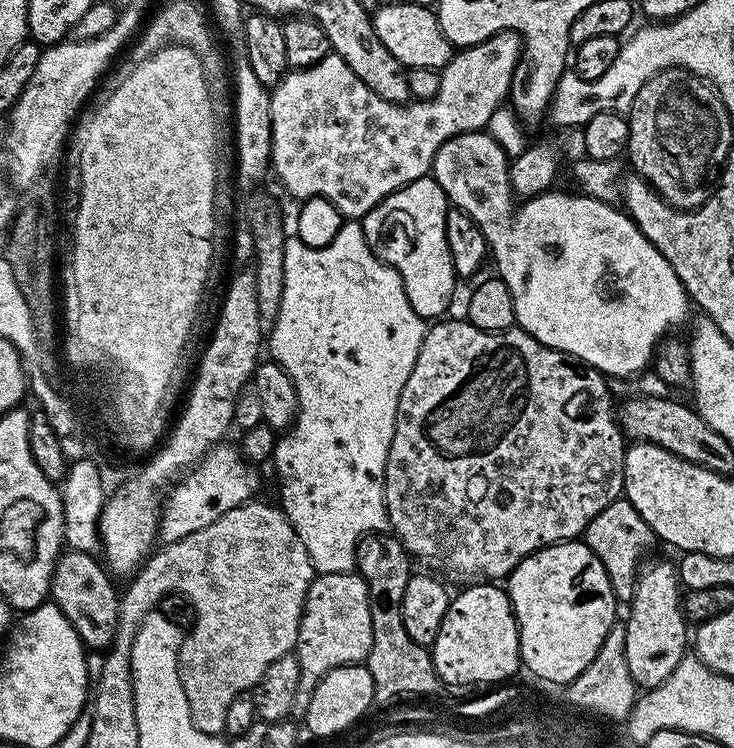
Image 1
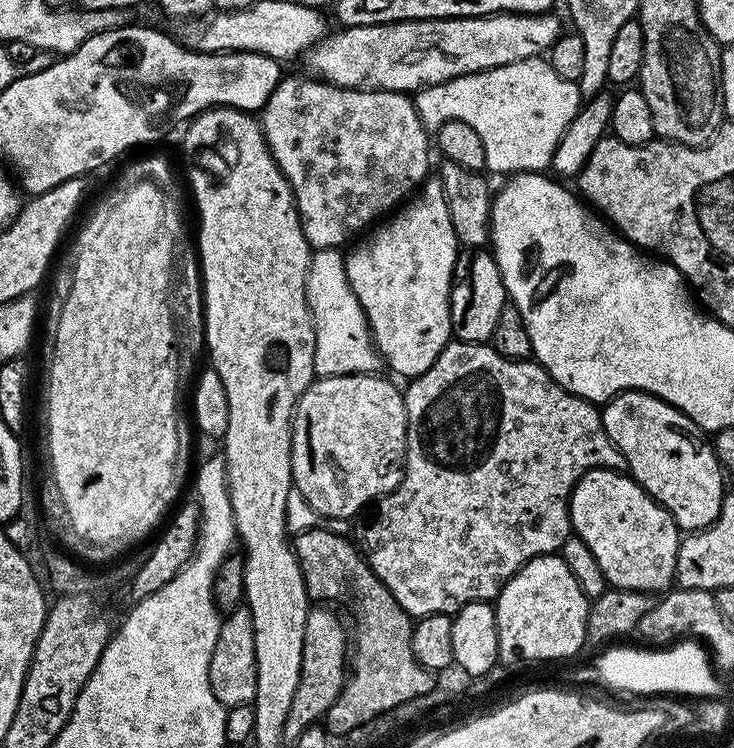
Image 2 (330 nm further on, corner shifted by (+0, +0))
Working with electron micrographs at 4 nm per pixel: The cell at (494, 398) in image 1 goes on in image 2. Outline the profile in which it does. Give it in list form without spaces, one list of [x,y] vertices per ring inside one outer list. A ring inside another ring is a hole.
[[[453,339],[438,354],[438,358],[421,376],[413,376],[403,389],[406,418],[408,419],[408,452],[404,456],[404,477],[402,482],[388,495],[380,497],[376,521],[372,524],[372,549],[366,552],[368,565],[382,578],[386,590],[398,598],[398,606],[413,618],[442,614],[455,614],[459,608],[470,602],[495,601],[500,589],[526,562],[536,556],[551,556],[559,553],[560,547],[568,541],[572,532],[572,519],[568,503],[574,486],[590,470],[609,468],[611,472],[624,472],[628,467],[626,458],[606,434],[600,417],[601,409],[590,400],[567,392],[541,364],[527,360],[507,360],[498,354],[491,343],[467,344],[465,340]]]

